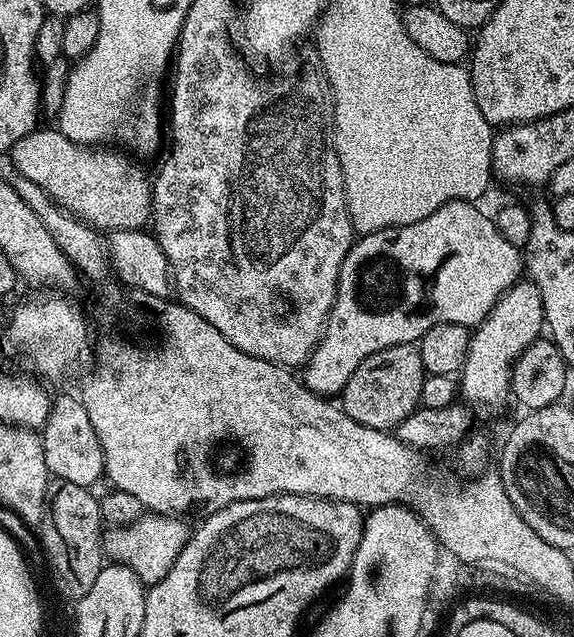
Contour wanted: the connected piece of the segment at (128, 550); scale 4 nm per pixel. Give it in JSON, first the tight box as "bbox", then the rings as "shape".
{"bbox":[103,512,191,584],"shape":[[[152,512],[142,513],[130,526],[109,526],[103,534],[103,550],[109,554],[114,563],[126,566],[135,572],[142,584],[152,584],[163,580],[175,564],[179,552],[187,544],[191,533],[186,519],[171,514],[154,514]]]}

